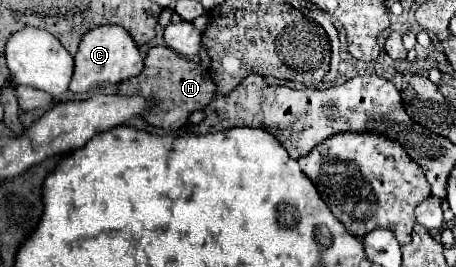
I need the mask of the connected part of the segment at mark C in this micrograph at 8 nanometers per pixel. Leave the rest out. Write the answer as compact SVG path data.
M99 26L89 30L79 42L79 50L75 54L75 72L69 90L79 94L97 88L101 84L117 84L121 80L141 74L141 70L143 70L143 58L133 38L119 26Z

